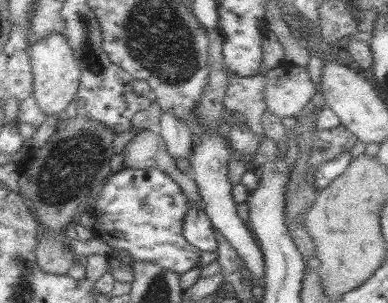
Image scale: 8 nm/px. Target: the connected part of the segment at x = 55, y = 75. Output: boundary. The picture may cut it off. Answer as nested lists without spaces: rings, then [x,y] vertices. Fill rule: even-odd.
[[[50,33],[44,39],[29,47],[31,70],[33,73],[33,96],[45,115],[63,117],[64,110],[77,94],[81,76],[77,61],[73,58],[73,49],[60,33]]]

